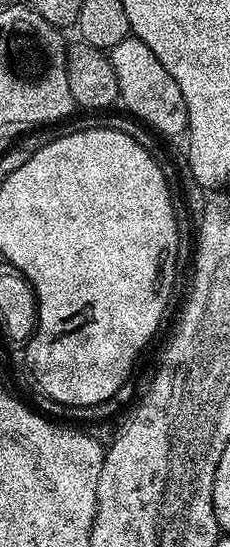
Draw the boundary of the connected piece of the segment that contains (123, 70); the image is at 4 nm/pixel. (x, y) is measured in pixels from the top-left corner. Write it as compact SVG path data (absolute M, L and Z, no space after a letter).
M129 34L109 49L109 55L113 74L117 74L119 100L128 108L126 111L156 133L182 137L187 131L185 98L181 98L181 90L177 82L173 82L173 74L161 66L157 54L153 54L153 50L149 50L149 46L145 46L145 42L138 40L134 34Z

